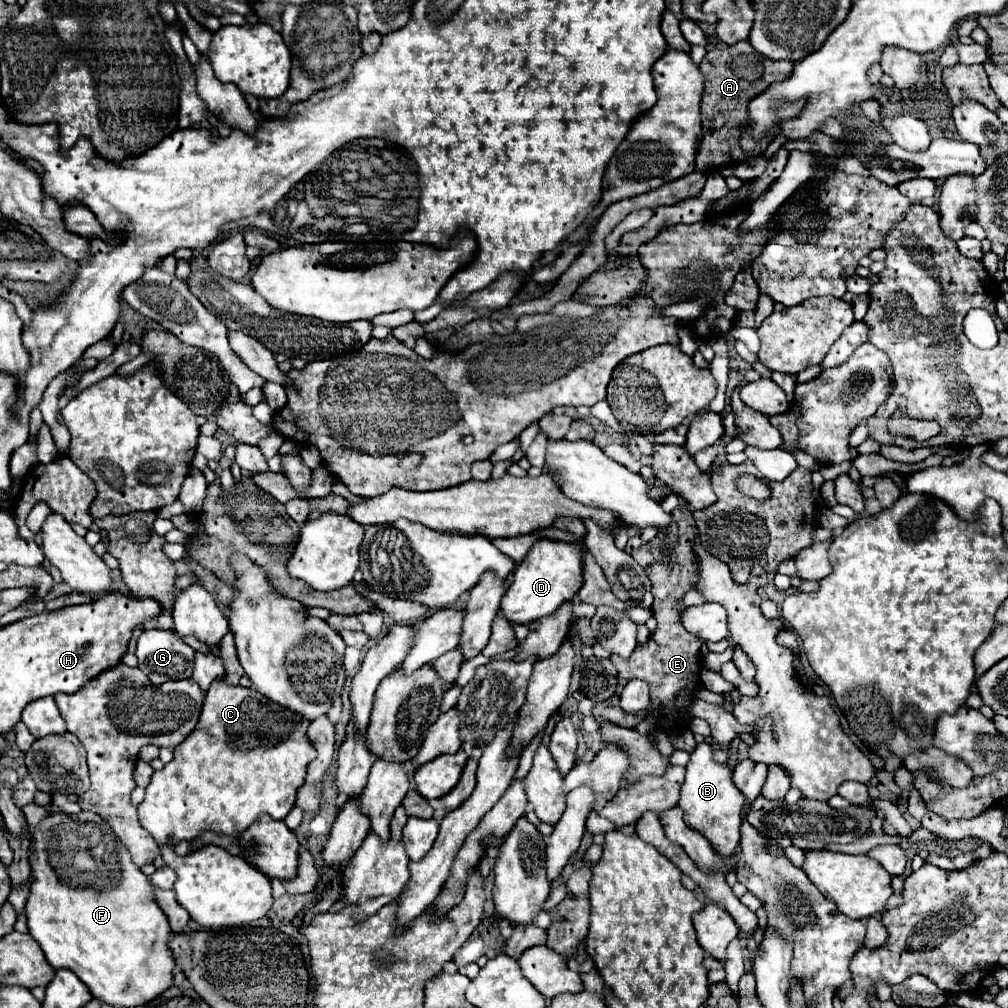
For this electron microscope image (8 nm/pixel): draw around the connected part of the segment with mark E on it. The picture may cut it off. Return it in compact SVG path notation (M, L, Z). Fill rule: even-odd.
M687 503L677 507L671 515L673 515L671 529L665 529L653 541L649 541L647 545L643 545L631 553L631 557L647 571L647 575L653 583L655 601L653 601L651 609L653 609L653 615L657 619L657 629L651 633L651 637L643 645L635 647L633 655L627 661L619 655L609 657L613 661L613 665L617 667L617 693L607 703L597 703L593 707L593 715L597 719L607 719L607 721L611 721L615 725L623 725L623 727L629 727L629 723L641 723L641 721L651 717L651 719L655 719L655 723L661 731L683 733L683 731L687 731L689 725L679 721L679 709L673 703L677 701L677 695L681 691L693 691L697 687L697 679L701 673L699 639L693 637L691 633L687 633L681 625L681 619L679 619L681 611L685 609L683 593L693 589L693 581L697 579L695 553L691 549L693 539L697 537L697 527L695 527L691 511L687 509ZM663 535L671 535L671 545L667 547L667 565L661 563L661 559L659 559L665 555L665 547L659 547L655 543L655 541L663 539ZM631 679L643 679L649 685L649 693L651 693L651 705L643 711L637 711L637 713L627 713L619 707L619 693L623 691L623 687Z

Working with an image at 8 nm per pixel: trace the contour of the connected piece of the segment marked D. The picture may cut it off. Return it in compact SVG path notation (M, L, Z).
M539 537L513 573L513 583L501 601L503 615L511 623L529 625L531 621L557 611L561 603L571 601L583 585L583 555L579 543Z

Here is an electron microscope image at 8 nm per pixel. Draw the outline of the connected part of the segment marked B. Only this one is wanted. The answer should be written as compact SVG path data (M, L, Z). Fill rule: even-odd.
M697 745L687 763L687 777L681 787L679 807L685 811L687 827L699 831L705 839L709 839L711 847L719 857L729 857L739 847L739 825L743 811L743 795L731 781L733 765L713 761L711 745Z

